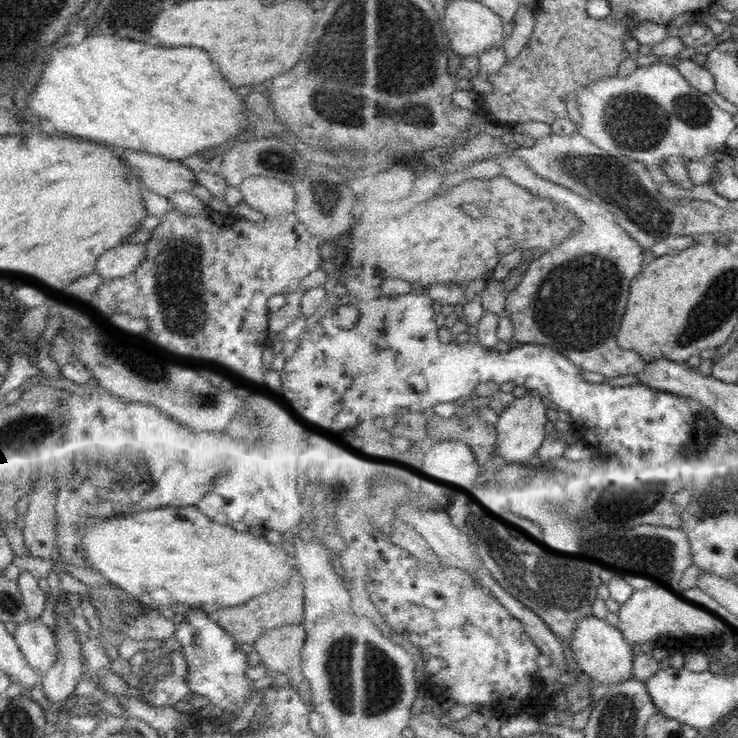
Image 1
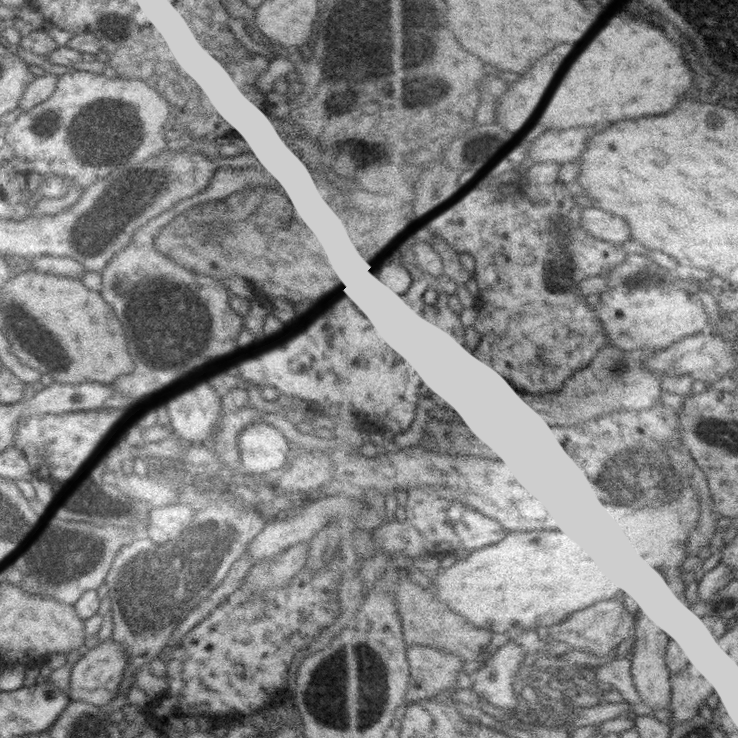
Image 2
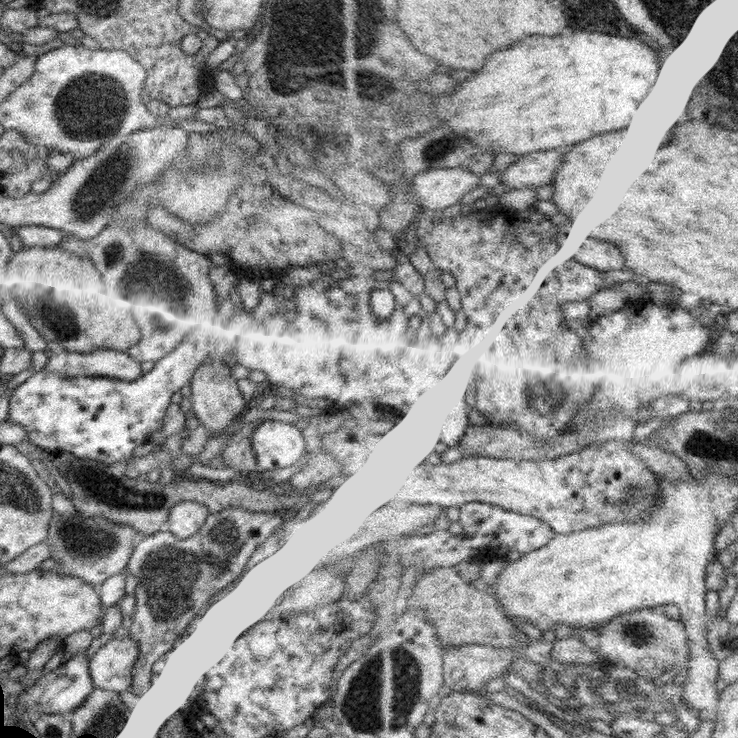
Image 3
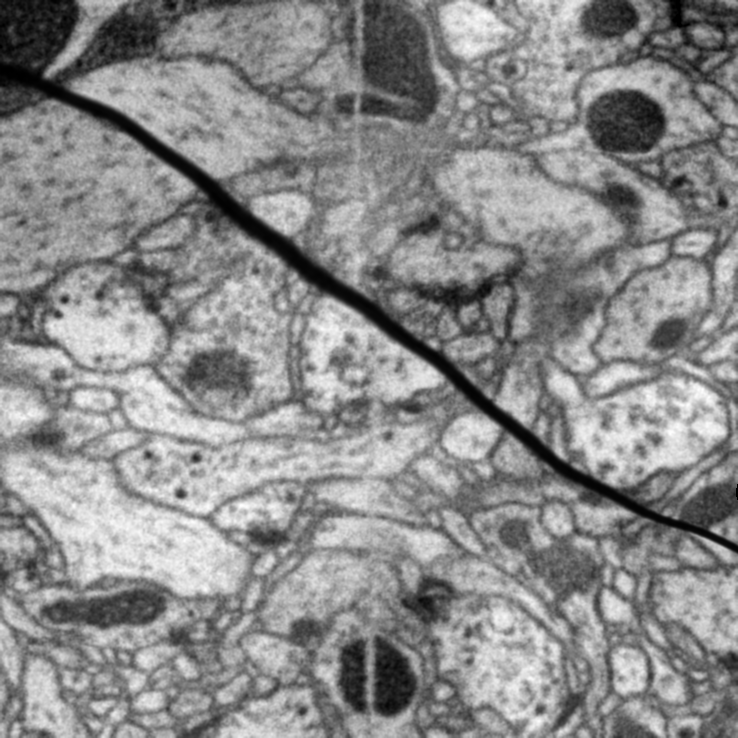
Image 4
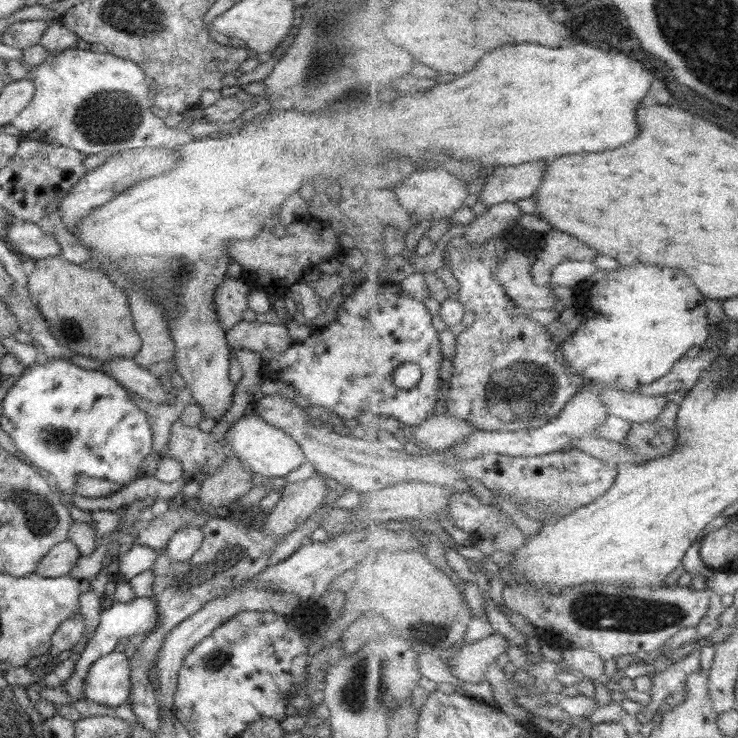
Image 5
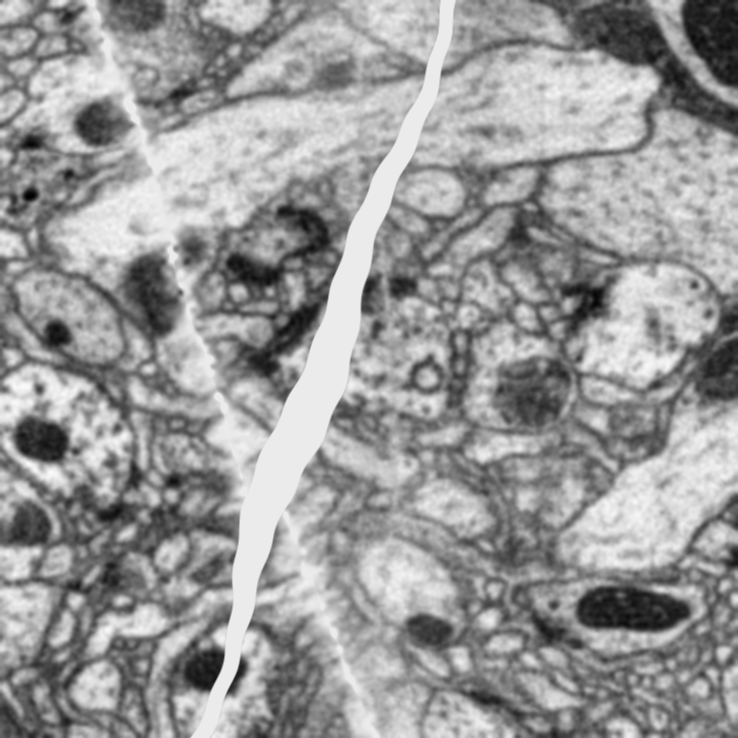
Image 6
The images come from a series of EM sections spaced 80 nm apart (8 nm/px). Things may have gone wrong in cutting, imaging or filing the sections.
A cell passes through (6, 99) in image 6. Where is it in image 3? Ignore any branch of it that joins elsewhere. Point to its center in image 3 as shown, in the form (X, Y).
(21, 69)

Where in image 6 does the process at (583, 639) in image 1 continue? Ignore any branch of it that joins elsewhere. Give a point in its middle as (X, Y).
(96, 688)

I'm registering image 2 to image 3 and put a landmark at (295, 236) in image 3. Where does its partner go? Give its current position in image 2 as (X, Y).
(316, 269)

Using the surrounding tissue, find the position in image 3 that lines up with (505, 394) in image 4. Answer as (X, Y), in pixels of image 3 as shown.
(223, 375)

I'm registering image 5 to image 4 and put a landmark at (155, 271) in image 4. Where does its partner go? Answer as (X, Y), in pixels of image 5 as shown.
(589, 282)

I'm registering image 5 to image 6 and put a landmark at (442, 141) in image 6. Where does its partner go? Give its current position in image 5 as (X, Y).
(436, 146)

